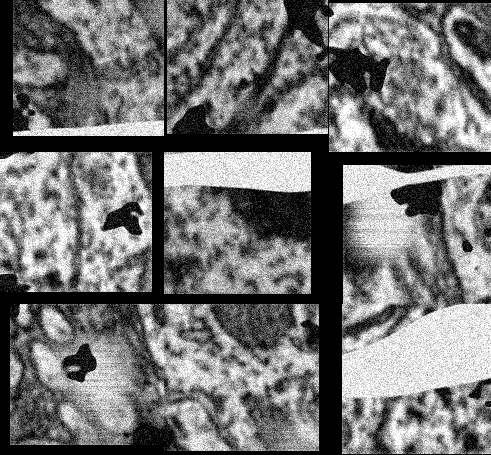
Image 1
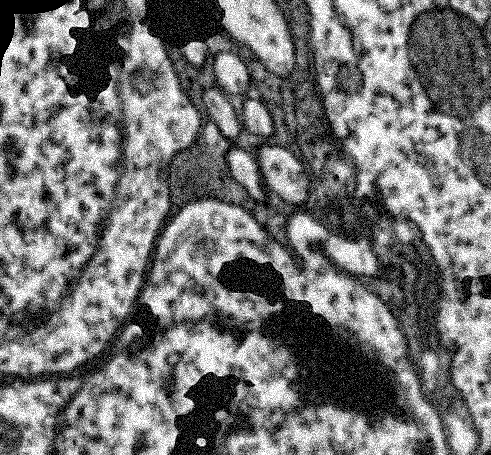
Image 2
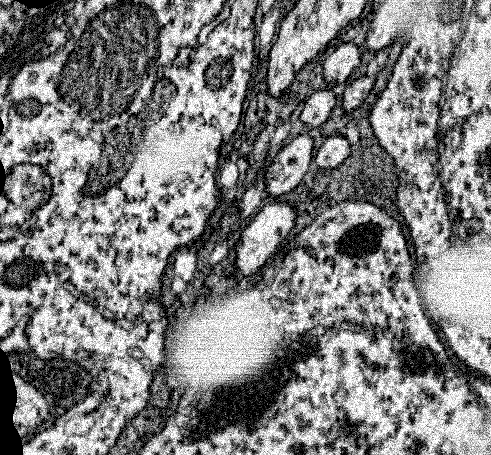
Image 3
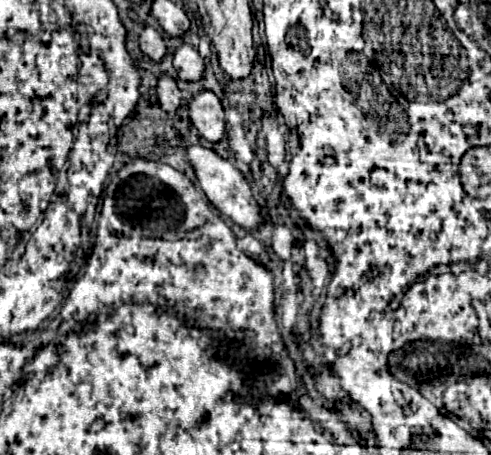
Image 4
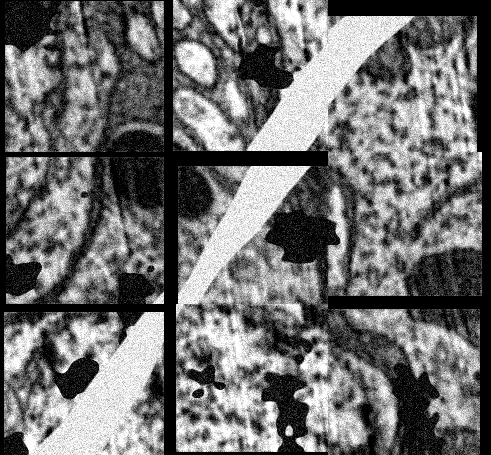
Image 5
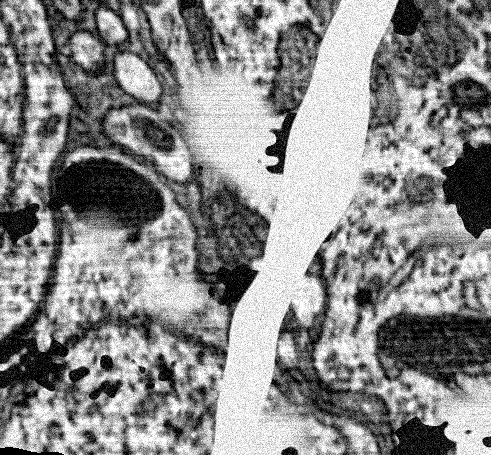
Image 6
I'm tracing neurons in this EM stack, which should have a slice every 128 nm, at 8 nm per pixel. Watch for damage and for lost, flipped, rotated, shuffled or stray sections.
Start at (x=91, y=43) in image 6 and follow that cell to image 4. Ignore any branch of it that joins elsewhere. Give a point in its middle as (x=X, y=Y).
(x=171, y=99)

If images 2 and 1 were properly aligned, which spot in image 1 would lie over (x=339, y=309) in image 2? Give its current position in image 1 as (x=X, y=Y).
(x=458, y=134)

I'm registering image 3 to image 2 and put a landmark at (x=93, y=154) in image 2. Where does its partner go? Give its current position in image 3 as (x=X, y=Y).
(x=466, y=157)

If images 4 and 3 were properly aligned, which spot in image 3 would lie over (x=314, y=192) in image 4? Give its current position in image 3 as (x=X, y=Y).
(x=200, y=217)

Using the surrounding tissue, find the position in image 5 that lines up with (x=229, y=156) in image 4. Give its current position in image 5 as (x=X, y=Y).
(x=237, y=114)

